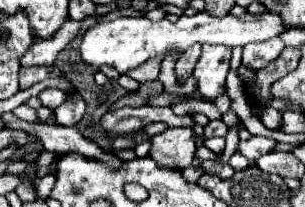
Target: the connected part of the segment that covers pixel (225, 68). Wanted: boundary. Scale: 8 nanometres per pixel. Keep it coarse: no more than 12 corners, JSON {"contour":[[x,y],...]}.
{"contour":[[205,45],[193,69],[197,91],[223,95],[231,49]]}

